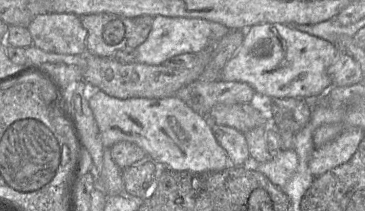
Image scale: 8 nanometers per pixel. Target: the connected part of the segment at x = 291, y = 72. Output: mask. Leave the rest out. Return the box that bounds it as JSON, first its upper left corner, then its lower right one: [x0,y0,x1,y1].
[221,23,339,100]

